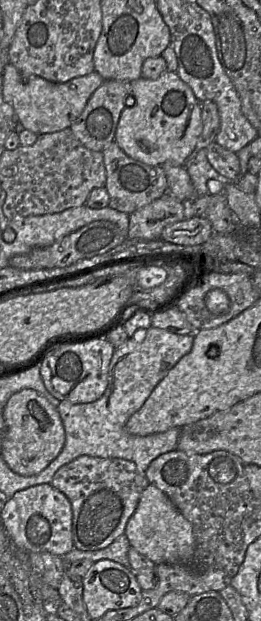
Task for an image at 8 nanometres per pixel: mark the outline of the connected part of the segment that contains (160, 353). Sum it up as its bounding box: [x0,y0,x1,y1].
[50,327,194,472]

